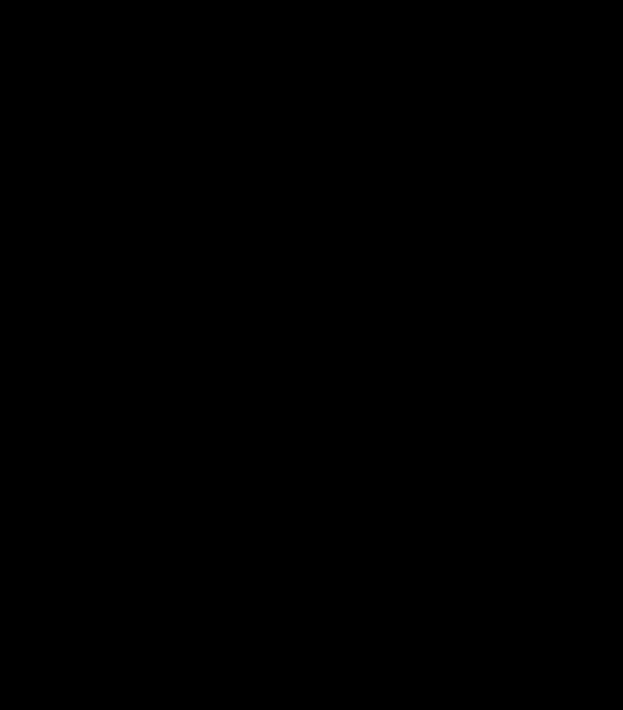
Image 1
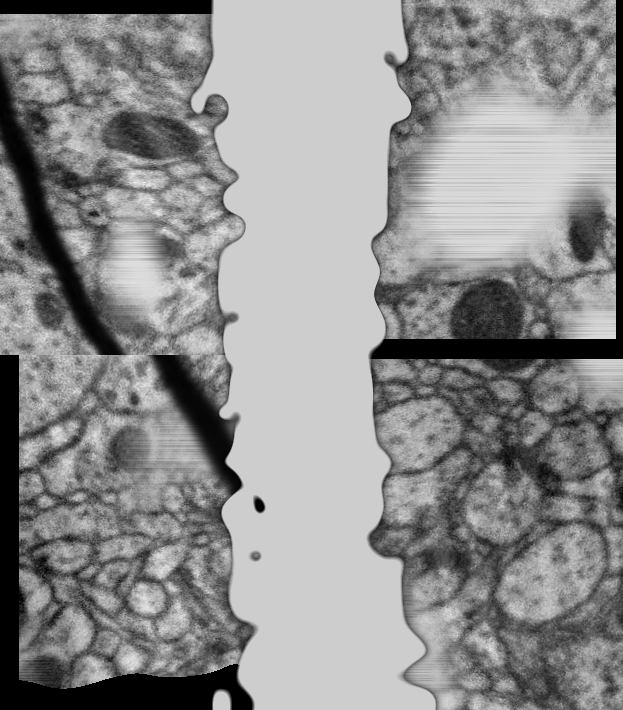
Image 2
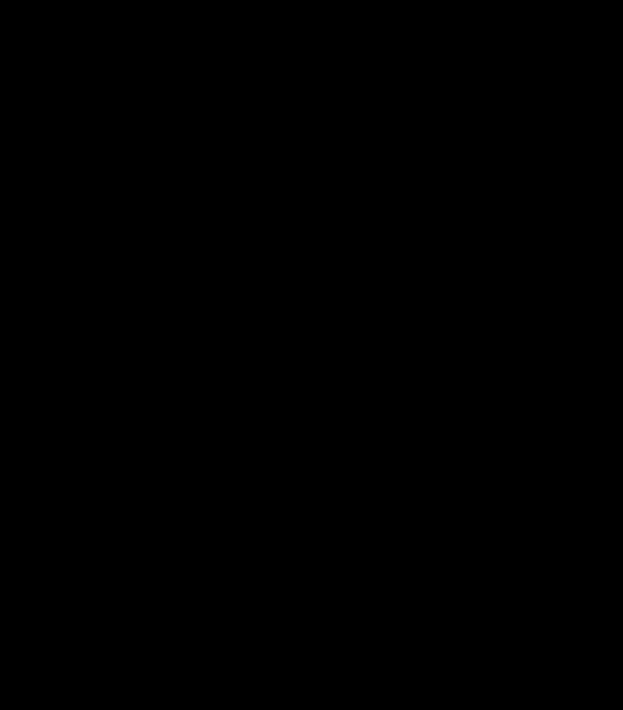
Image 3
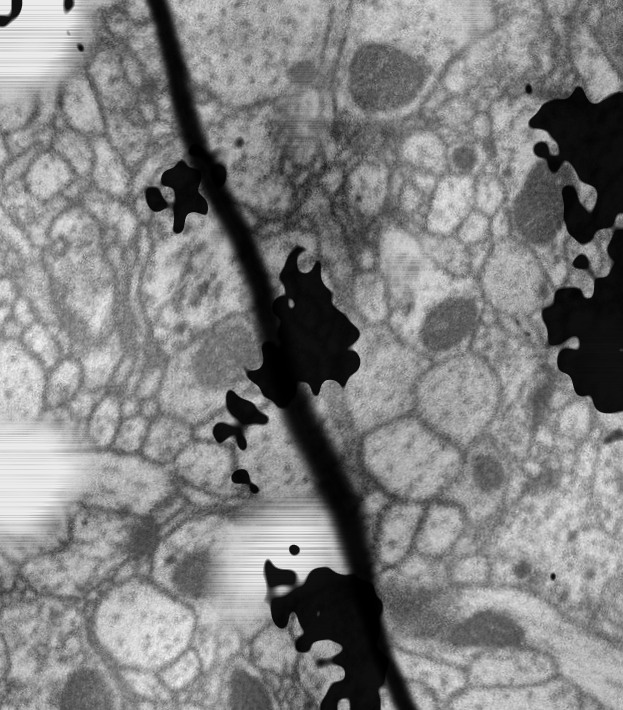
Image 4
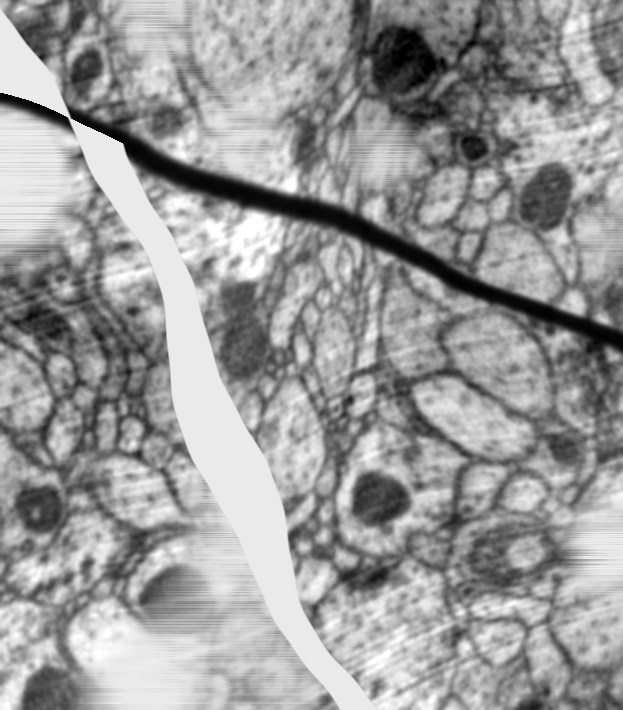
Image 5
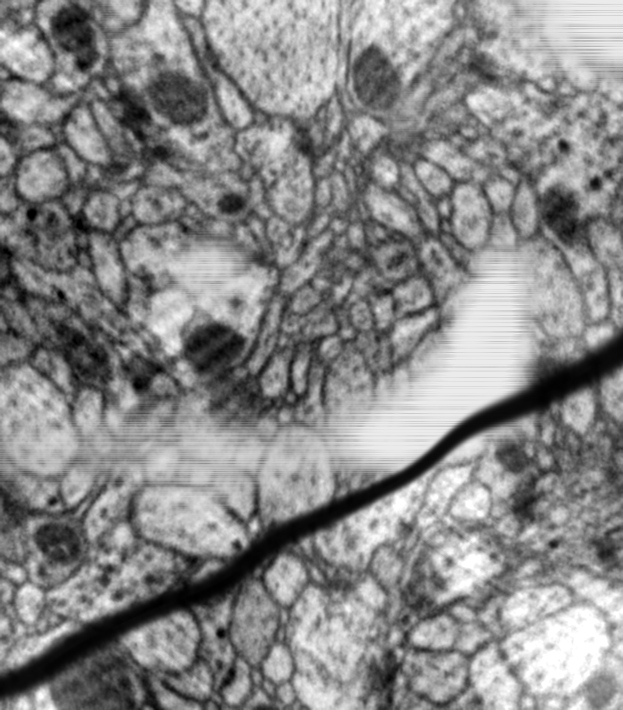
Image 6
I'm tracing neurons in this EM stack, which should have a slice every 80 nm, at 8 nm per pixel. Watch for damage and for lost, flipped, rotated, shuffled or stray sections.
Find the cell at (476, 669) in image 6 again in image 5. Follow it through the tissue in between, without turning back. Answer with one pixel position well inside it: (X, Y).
(552, 673)

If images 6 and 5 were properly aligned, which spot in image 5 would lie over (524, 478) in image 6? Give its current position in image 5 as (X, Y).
(587, 471)

